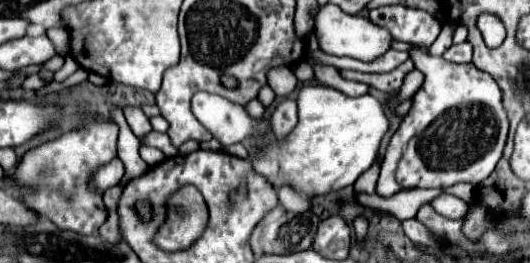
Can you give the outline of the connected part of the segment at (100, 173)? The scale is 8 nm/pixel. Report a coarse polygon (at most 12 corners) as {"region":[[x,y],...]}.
{"region":[[118,157],[94,171],[90,185],[104,193],[124,175],[124,165]]}

